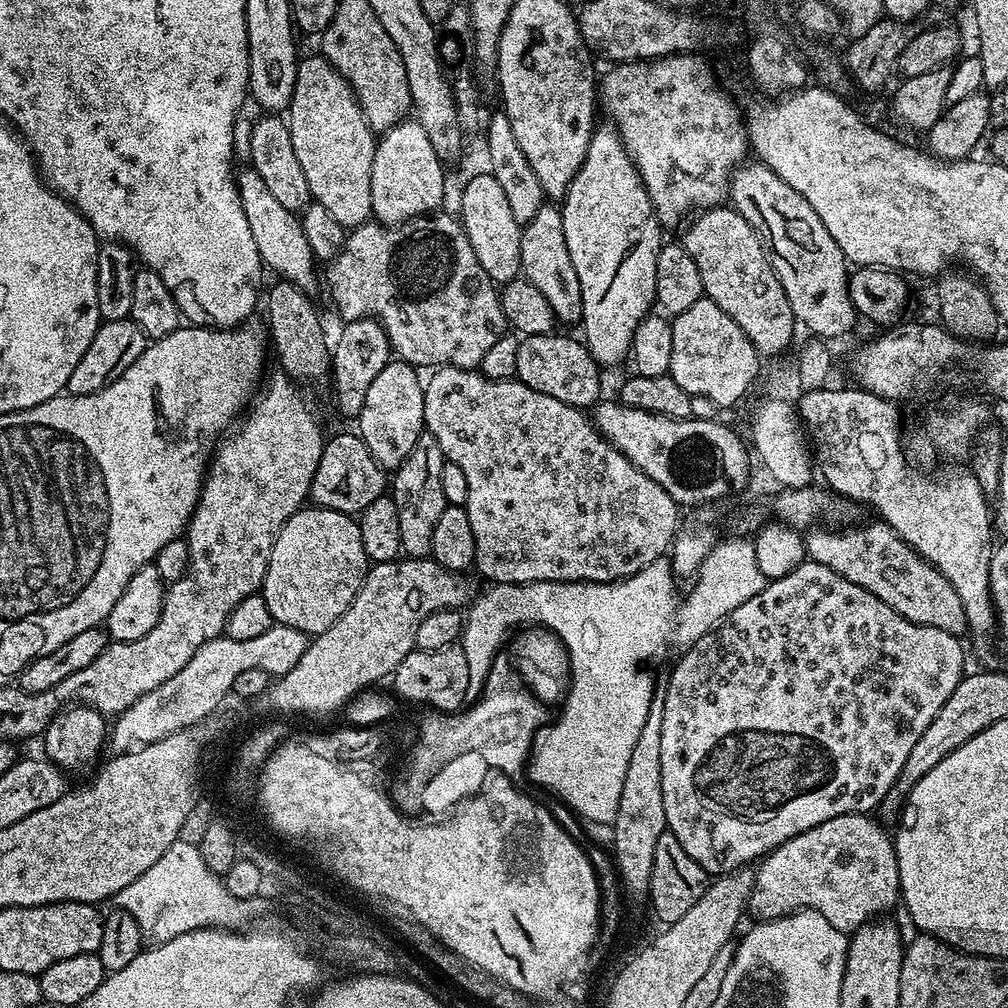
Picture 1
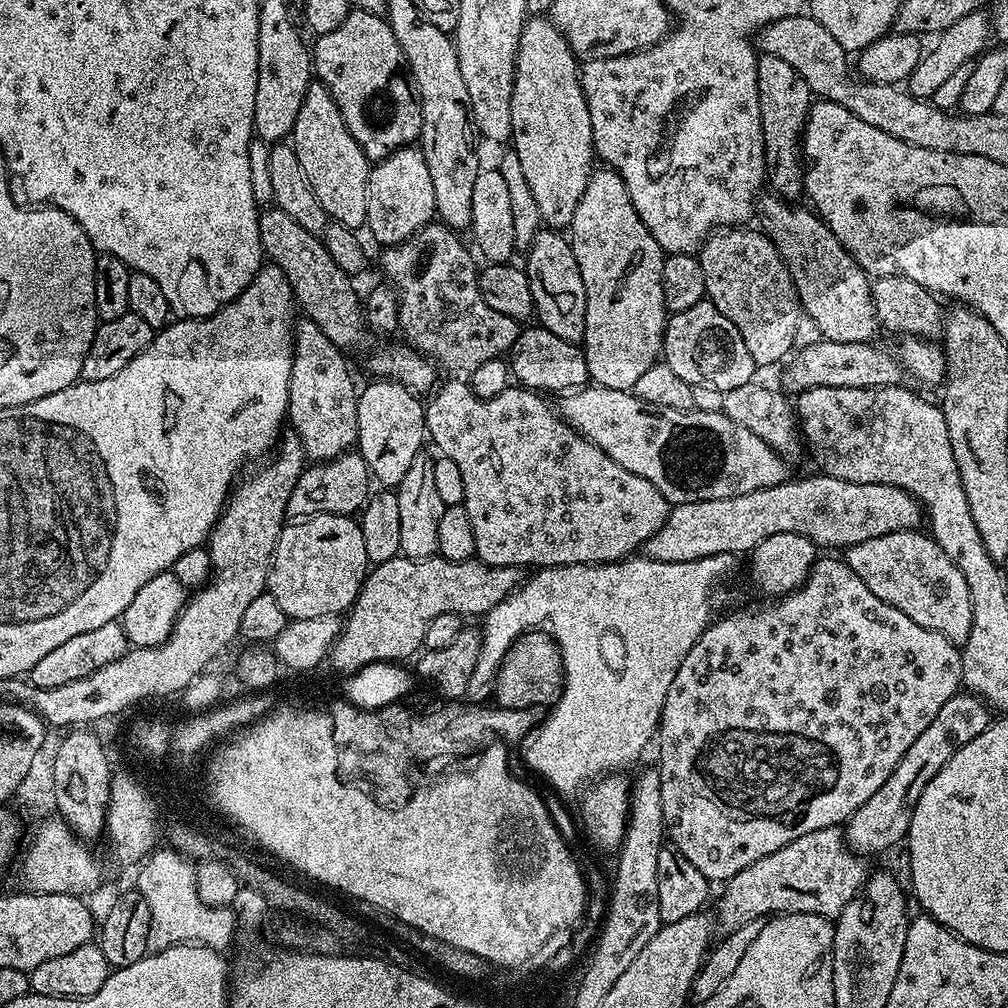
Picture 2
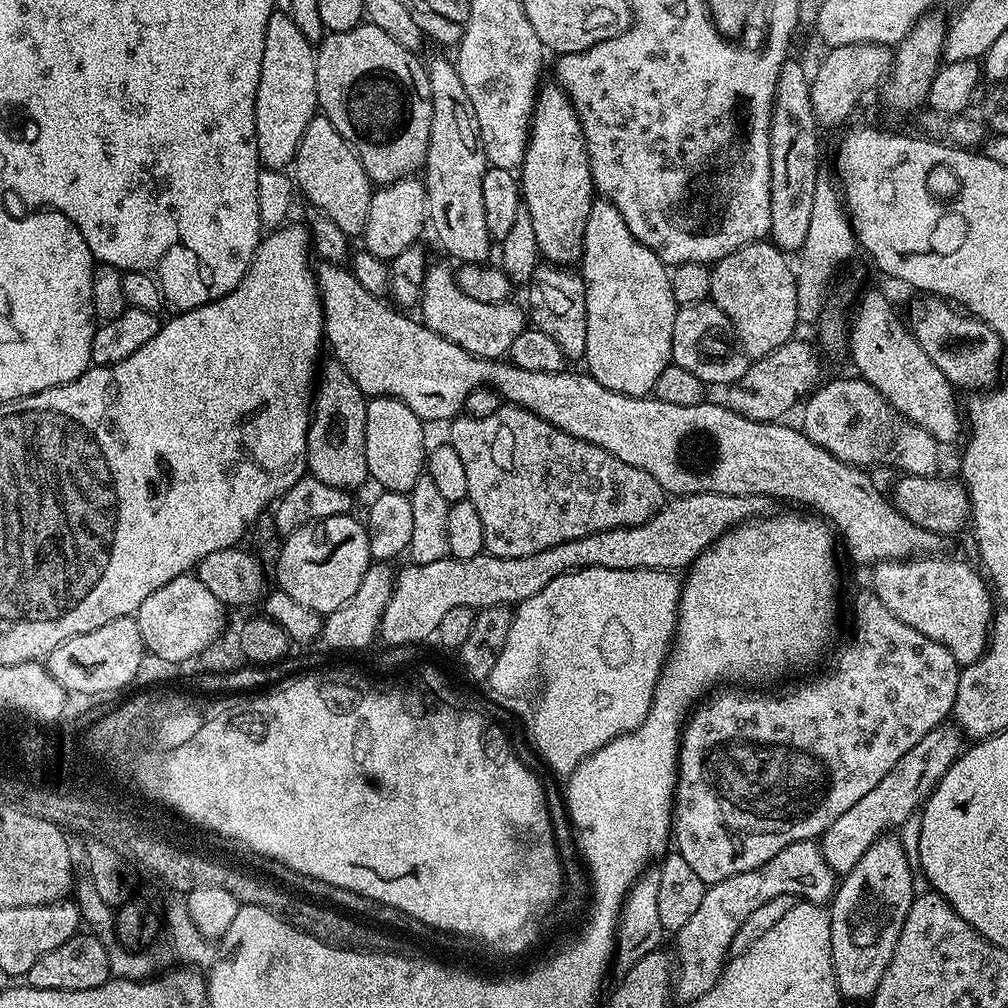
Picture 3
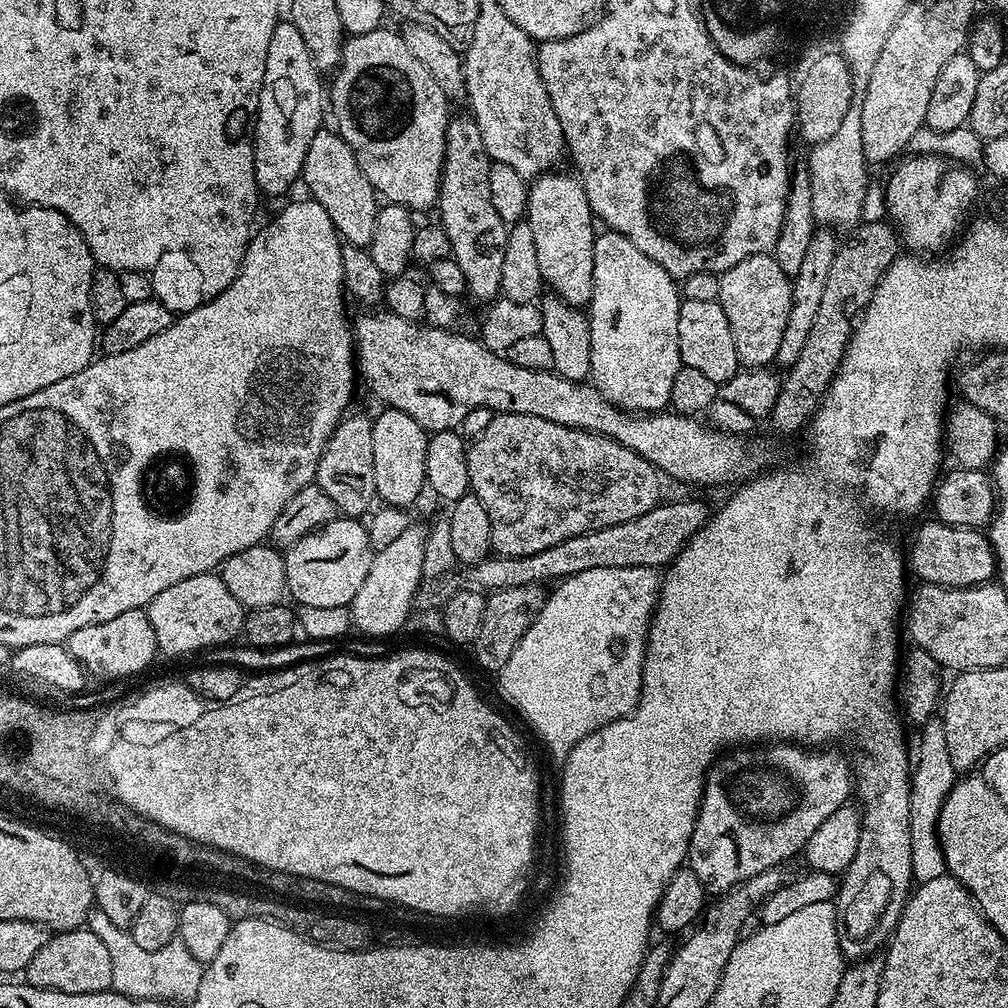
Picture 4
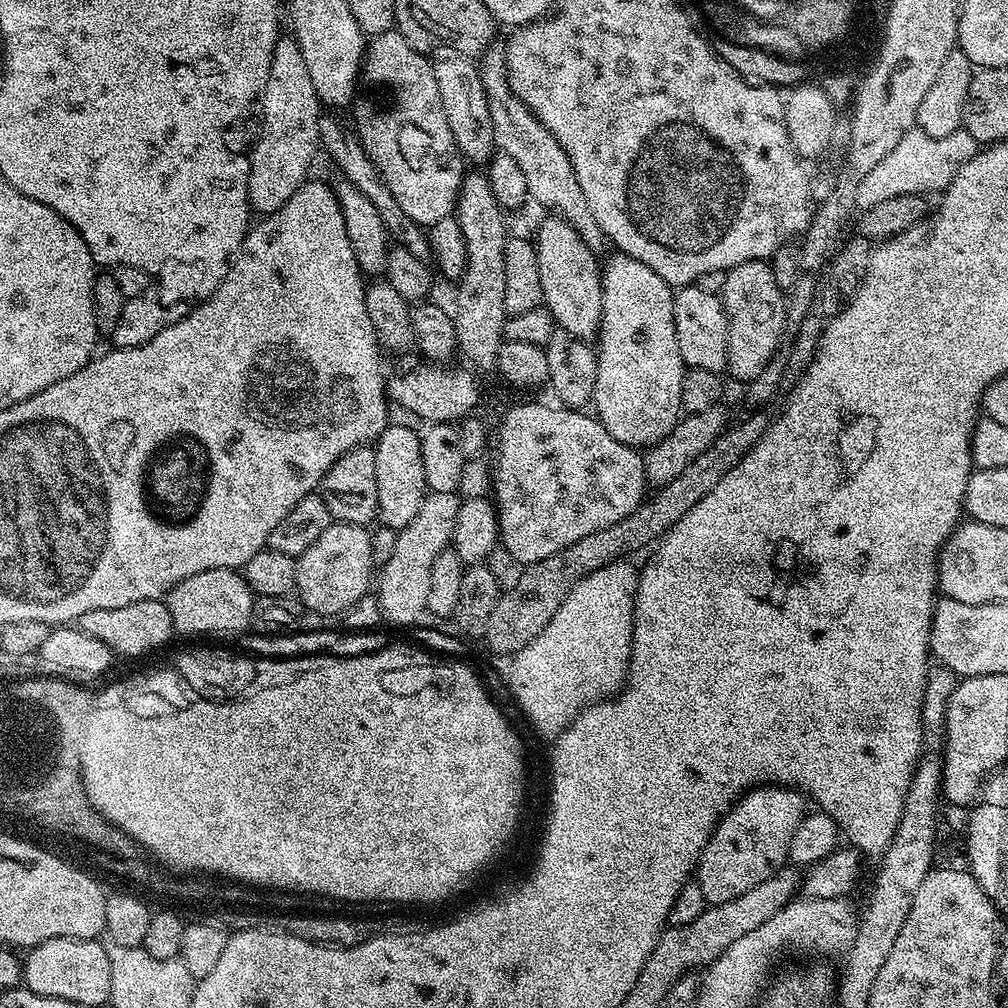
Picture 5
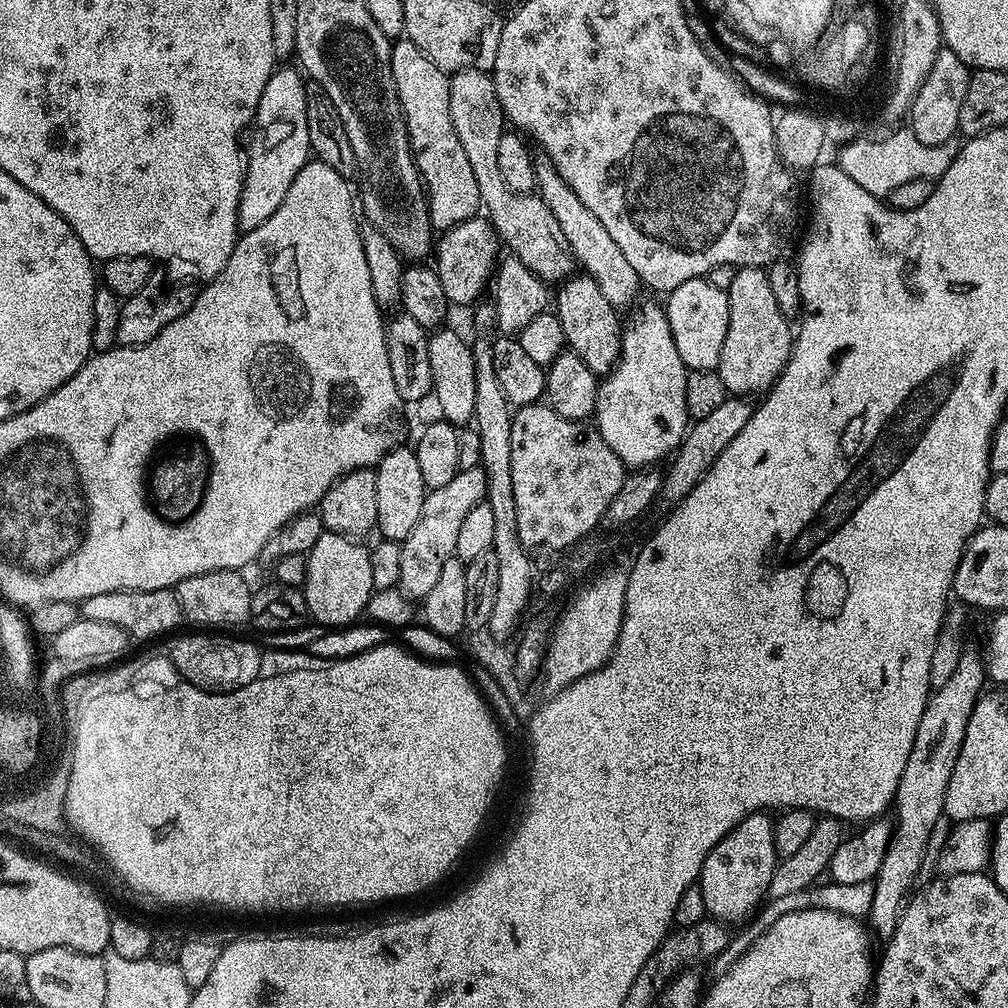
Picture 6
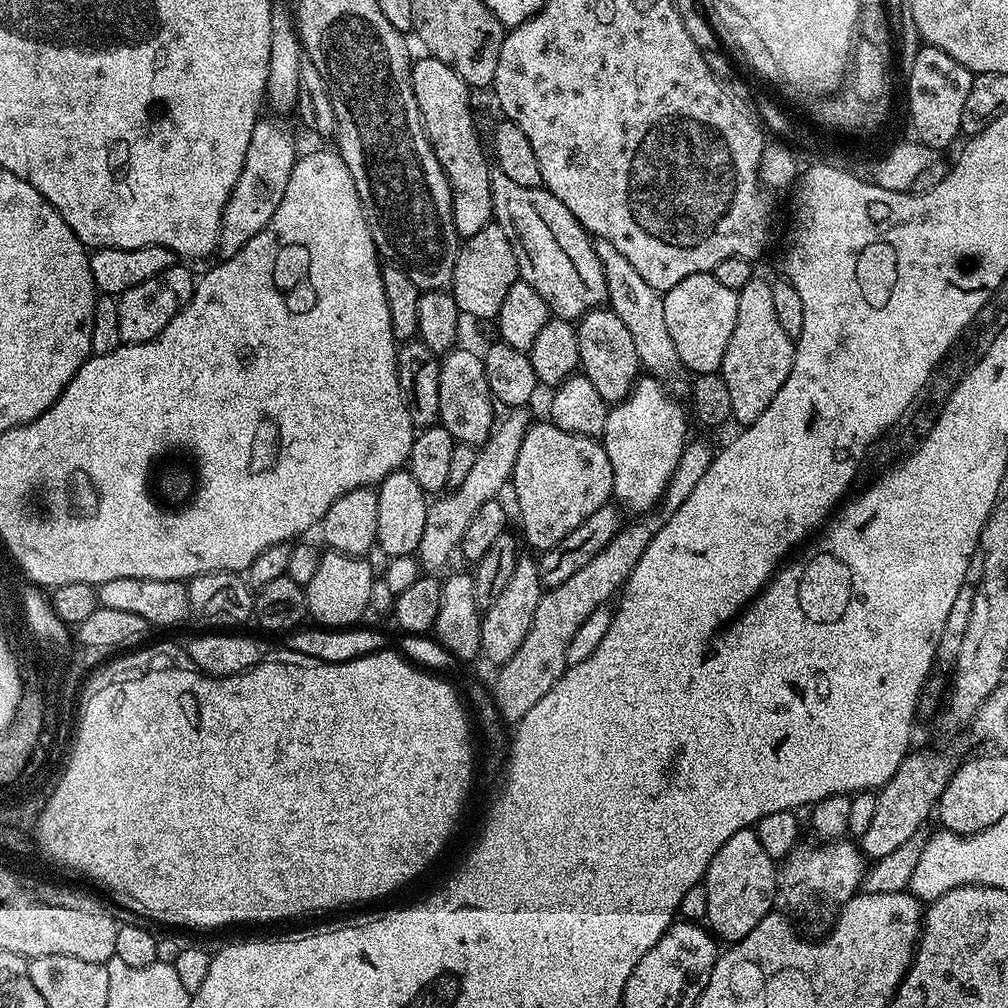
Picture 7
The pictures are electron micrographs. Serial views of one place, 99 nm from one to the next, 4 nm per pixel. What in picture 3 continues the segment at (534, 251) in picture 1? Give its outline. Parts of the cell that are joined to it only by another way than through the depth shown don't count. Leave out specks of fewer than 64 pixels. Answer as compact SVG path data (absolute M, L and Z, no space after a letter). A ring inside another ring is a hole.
M541 262L534 270L532 280L526 285L526 292L526 312L531 327L547 334L569 361L579 361L586 350L586 290L583 275L568 266Z

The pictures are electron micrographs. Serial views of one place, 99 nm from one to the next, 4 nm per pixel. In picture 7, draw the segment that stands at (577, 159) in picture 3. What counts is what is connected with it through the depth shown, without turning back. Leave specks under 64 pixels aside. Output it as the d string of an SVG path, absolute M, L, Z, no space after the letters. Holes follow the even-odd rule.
M611 307L593 308L580 317L576 324L576 337L580 355L579 371L590 378L590 382L594 382L594 390L602 394L608 405L619 404L630 394L642 372L638 350L634 350L634 338L630 338L626 322L622 322L622 318L618 318Z

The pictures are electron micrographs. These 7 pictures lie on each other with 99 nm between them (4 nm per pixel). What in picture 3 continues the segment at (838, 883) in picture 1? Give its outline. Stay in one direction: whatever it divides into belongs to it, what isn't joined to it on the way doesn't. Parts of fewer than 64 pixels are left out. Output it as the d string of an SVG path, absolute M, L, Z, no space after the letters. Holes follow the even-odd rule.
M803 840L786 846L786 850L778 850L770 862L762 862L754 870L746 870L746 874L734 874L734 878L726 878L717 884L709 884L705 887L704 897L698 905L698 910L686 926L682 926L680 932L675 933L676 952L674 951L674 996L681 1002L702 998L718 982L720 975L724 973L724 965L729 959L728 947L734 942L734 934L738 934L738 926L746 922L748 915L770 902L770 898L779 896L795 896L801 901L810 904L827 905L835 896L838 887L838 873L822 858L822 850L816 840Z

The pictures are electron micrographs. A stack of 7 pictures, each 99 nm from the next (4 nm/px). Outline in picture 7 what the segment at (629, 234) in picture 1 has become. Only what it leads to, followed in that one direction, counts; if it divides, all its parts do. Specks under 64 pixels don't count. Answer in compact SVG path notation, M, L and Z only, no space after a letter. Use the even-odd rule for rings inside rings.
M651 374L641 375L627 398L609 407L604 427L602 443L614 470L612 494L619 507L632 514L645 513L661 501L690 436L685 405L683 408L660 384Z

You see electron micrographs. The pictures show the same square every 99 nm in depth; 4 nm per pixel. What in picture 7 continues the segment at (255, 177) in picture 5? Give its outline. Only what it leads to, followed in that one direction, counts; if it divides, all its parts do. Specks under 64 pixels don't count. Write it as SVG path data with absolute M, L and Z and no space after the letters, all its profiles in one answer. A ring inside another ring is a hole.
M261 118L256 121L254 134L250 134L250 146L246 150L246 162L242 166L242 174L238 174L238 182L226 202L226 210L220 223L220 243L218 252L227 258L238 254L258 230L274 218L274 210L278 210L278 202L282 202L282 194L286 194L286 182L290 182L290 170L294 170L298 159L296 140L292 132L280 120Z

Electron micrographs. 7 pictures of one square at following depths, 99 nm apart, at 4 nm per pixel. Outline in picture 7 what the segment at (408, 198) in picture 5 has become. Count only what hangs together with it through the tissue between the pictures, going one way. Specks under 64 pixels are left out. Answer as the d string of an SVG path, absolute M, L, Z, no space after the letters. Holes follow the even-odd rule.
M424 54L421 55L421 60L418 59L413 63L412 66L412 89L414 90L414 98L416 99L416 105L420 111L420 117L424 119L424 133L427 134L429 142L432 144L432 149L434 154L438 158L438 162L442 167L444 167L444 173L448 179L448 185L452 191L452 217L454 218L454 226L456 227L456 233L459 234L461 238L467 238L478 234L478 230L482 230L482 226L493 223L494 217L492 215L492 195L490 194L490 178L492 177L492 172L490 171L490 160L484 157L484 144L480 141L480 132L476 129L476 122L472 118L472 100L468 97L468 92L470 93L470 85L466 83L465 80L458 75L455 70L450 66L446 66L446 62L442 62L438 58Z

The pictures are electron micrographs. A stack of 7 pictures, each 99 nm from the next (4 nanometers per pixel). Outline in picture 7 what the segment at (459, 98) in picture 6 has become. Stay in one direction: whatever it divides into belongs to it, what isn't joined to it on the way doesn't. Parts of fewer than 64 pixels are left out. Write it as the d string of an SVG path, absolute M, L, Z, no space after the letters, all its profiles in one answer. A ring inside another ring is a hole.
M496 170L490 178L490 194L492 195L492 215L495 223L500 225L503 232L510 233L512 249L516 255L516 271L523 283L534 286L538 294L547 302L553 317L562 320L579 321L585 312L601 307L607 301L608 287L606 274L602 270L602 262L596 253L596 246L589 233L576 221L574 214L554 198L547 188L527 188L518 186Z

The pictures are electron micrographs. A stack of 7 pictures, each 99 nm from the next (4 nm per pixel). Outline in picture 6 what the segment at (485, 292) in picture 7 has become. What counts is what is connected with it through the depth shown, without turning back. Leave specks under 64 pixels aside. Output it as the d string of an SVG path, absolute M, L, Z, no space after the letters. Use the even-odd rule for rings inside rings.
M480 214L471 216L466 222L458 222L458 226L447 229L441 236L444 237L441 240L439 237L434 244L434 267L442 282L442 290L446 290L446 298L453 305L475 305L481 299L479 296L483 294L484 287L487 284L489 287L490 277L497 267L502 252L500 238Z

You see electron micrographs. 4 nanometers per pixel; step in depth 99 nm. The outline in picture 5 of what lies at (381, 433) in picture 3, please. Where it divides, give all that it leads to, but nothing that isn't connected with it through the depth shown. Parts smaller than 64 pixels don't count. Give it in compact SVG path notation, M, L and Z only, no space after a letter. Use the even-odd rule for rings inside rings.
M389 423L384 433L374 442L374 466L378 473L378 520L383 527L402 529L414 522L418 506L428 495L426 470L422 470L421 433L404 424Z

